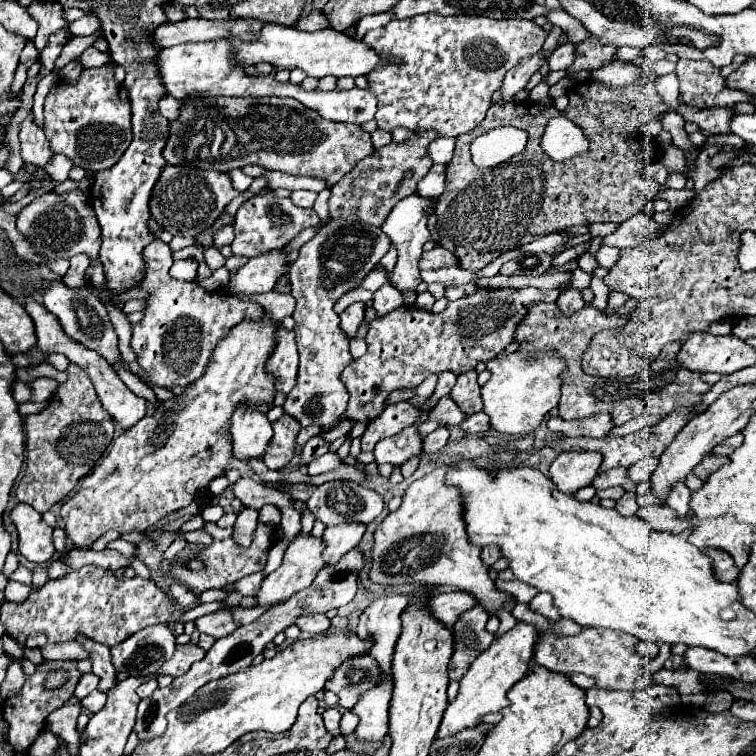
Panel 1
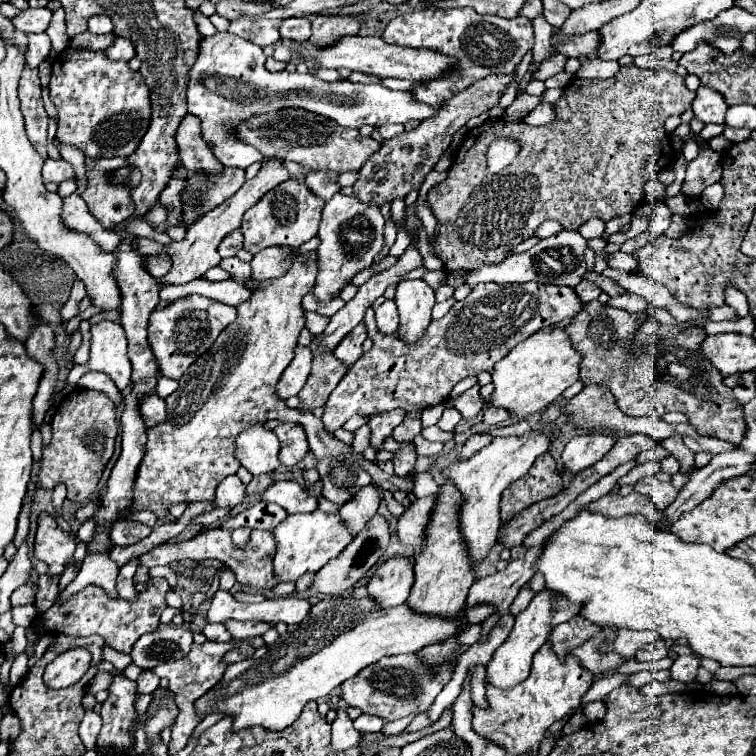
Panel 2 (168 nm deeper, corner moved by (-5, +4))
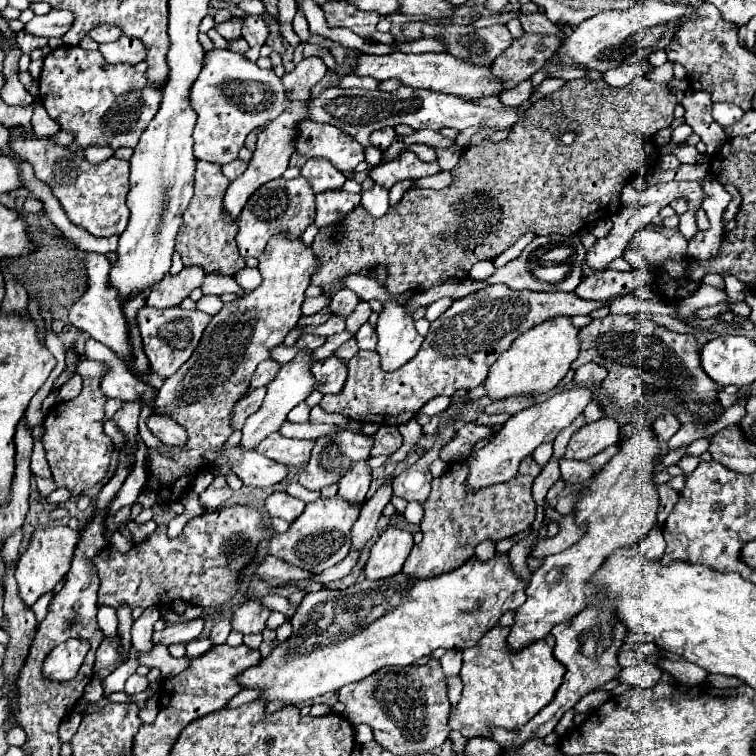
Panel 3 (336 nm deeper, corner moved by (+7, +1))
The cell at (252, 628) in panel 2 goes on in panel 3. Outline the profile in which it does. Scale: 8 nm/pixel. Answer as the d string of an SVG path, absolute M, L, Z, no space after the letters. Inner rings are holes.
M244 602L236 612L234 612L234 616L232 616L232 630L236 630L236 632L240 632L240 634L260 634L266 626L264 626L264 622L268 620L268 616L270 616L270 610L268 608L264 608L264 606L260 606L258 602Z

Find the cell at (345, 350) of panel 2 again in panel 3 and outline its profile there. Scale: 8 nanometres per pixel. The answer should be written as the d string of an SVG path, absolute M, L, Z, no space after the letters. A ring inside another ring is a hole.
M328 356L326 360L320 360L312 366L312 372L316 376L314 382L314 390L322 392L322 394L336 394L340 392L340 388L346 382L346 362L338 356Z

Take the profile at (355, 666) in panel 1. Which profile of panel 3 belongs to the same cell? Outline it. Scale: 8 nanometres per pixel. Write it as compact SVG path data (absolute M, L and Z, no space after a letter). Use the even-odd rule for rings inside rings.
M430 660L422 666L404 668L380 668L372 676L348 684L338 692L340 702L344 702L344 716L354 724L368 724L374 730L376 742L394 754L414 754L428 752L440 746L448 734L448 684L438 660Z

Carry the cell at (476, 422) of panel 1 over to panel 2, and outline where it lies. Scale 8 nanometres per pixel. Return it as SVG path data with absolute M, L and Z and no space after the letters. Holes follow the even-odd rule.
M488 407L486 409L486 413L484 413L484 421L486 423L490 423L490 425L498 425L498 423L502 423L504 419L508 419L510 417L510 413L506 411L506 409L500 409L500 407Z

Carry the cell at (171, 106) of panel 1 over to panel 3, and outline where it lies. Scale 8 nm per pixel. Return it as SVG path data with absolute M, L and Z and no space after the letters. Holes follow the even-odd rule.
M196 162L194 172L194 196L182 216L182 226L176 236L176 250L182 254L182 262L198 264L204 272L220 272L220 274L236 274L244 268L244 258L236 248L236 230L238 224L224 216L222 198L228 188L228 180L224 178L220 166L208 162Z

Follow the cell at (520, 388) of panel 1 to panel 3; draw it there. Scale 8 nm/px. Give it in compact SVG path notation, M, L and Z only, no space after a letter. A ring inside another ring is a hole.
M556 316L546 320L540 326L520 334L512 346L500 354L500 358L492 364L490 374L484 382L486 394L492 400L506 400L514 396L538 396L546 394L558 386L558 382L570 370L570 364L576 360L580 350L578 344L578 328L572 326L568 316ZM534 388L534 390L528 390Z

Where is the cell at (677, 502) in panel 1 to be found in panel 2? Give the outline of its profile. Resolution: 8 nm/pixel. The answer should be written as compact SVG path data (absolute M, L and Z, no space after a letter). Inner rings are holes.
M674 433L674 435L668 437L668 439L664 439L664 441L662 441L662 447L668 449L668 451L682 463L680 471L692 469L692 465L694 465L694 453L684 445L684 441L682 441L682 437L680 437L678 433Z

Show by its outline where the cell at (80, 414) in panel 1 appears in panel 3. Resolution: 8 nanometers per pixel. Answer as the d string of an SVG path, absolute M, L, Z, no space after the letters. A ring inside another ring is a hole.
M82 360L77 365L76 372L82 378L80 396L50 408L44 420L44 436L42 436L42 444L46 448L46 460L52 468L54 482L58 488L66 486L70 490L70 500L78 498L84 490L92 488L96 482L104 478L104 474L108 472L108 462L112 452L112 442L102 430L104 404L108 400L100 390L100 380L106 374L104 364Z

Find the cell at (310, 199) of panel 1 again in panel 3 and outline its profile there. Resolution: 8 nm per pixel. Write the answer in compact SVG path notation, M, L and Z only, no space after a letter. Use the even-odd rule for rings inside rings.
M310 158L302 168L302 176L310 182L314 194L342 190L346 182L346 176L338 172L332 164L328 164L328 160L324 158Z

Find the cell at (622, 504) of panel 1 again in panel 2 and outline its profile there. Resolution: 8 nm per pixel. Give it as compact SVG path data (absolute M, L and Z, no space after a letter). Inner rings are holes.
M644 477L634 487L636 493L650 497L651 502L659 510L664 510L674 502L678 489L670 482L660 482L656 477Z

